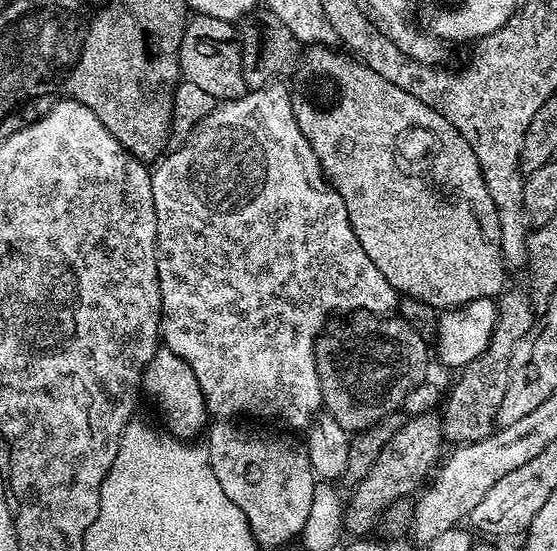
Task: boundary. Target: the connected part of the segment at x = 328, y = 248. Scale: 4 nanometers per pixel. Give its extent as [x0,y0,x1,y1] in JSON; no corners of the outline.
[151,81,399,429]

